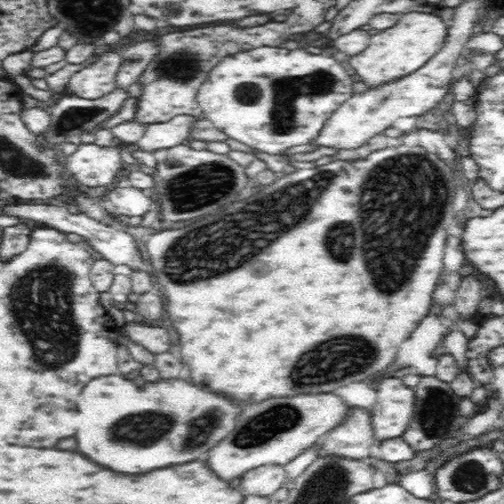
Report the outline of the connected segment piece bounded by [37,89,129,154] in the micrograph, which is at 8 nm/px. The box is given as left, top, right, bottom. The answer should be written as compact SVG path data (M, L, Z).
M114 89L104 96L88 100L79 96L63 94L47 107L50 114L48 128L38 136L37 144L42 151L59 154L58 148L66 143L70 136L80 136L81 133L94 131L99 124L106 122L110 116L117 114L123 103L129 98L125 89Z

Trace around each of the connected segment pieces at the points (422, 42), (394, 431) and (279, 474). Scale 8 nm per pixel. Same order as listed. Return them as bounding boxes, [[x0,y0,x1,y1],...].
[[346,12,449,87],[371,378,415,440],[241,463,286,496]]

